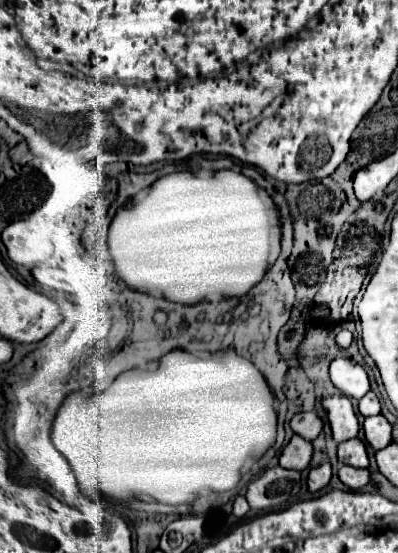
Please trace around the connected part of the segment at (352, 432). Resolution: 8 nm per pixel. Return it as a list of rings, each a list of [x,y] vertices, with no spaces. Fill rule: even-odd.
[[[343,394],[339,396],[327,396],[323,398],[323,408],[327,412],[333,438],[337,444],[351,440],[359,434],[359,420],[355,416],[355,410],[351,406],[351,400]]]

